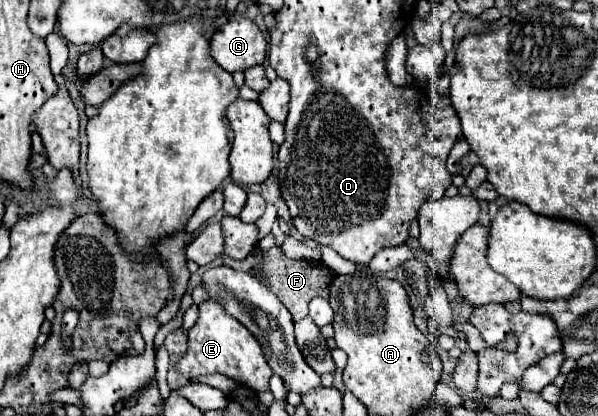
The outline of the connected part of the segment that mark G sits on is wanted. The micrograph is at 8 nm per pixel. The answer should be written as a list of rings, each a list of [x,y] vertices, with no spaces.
[[[248,17],[228,19],[210,39],[214,61],[228,73],[262,65],[266,59],[266,37]]]

